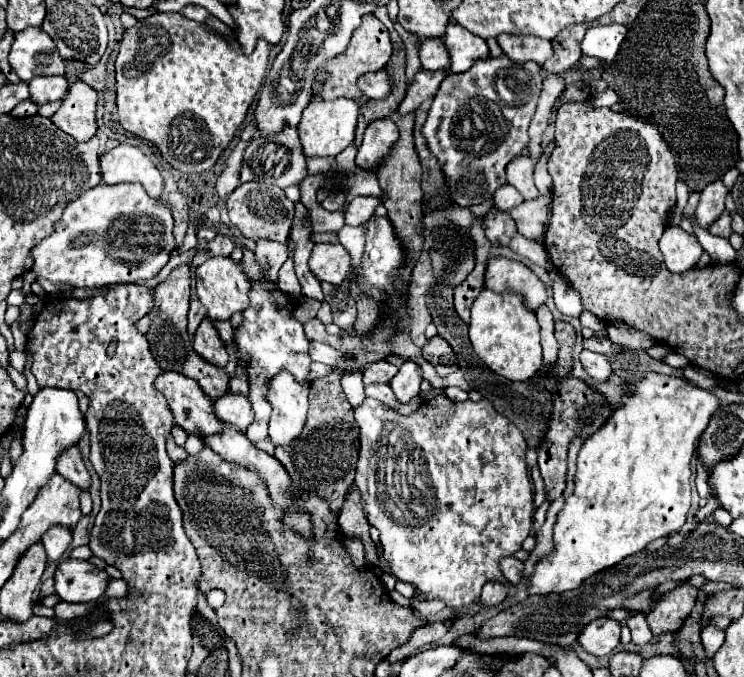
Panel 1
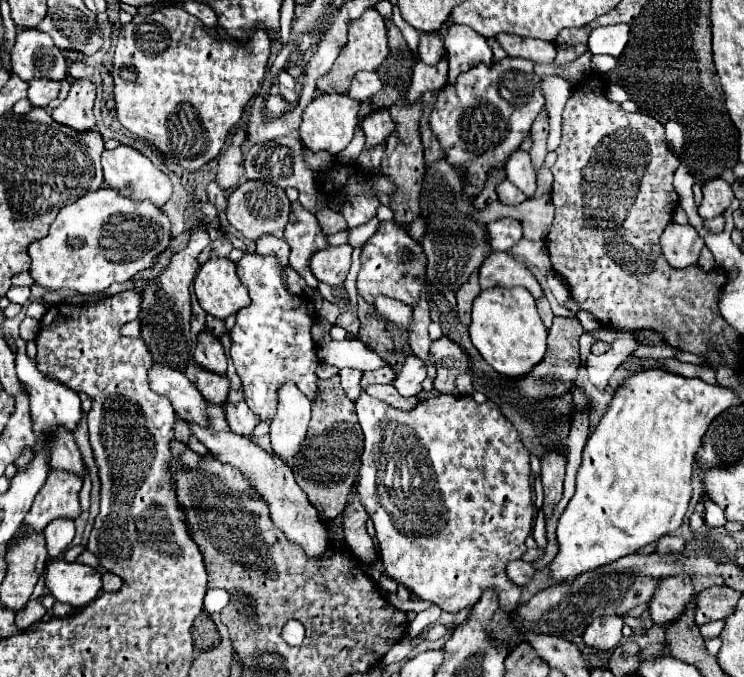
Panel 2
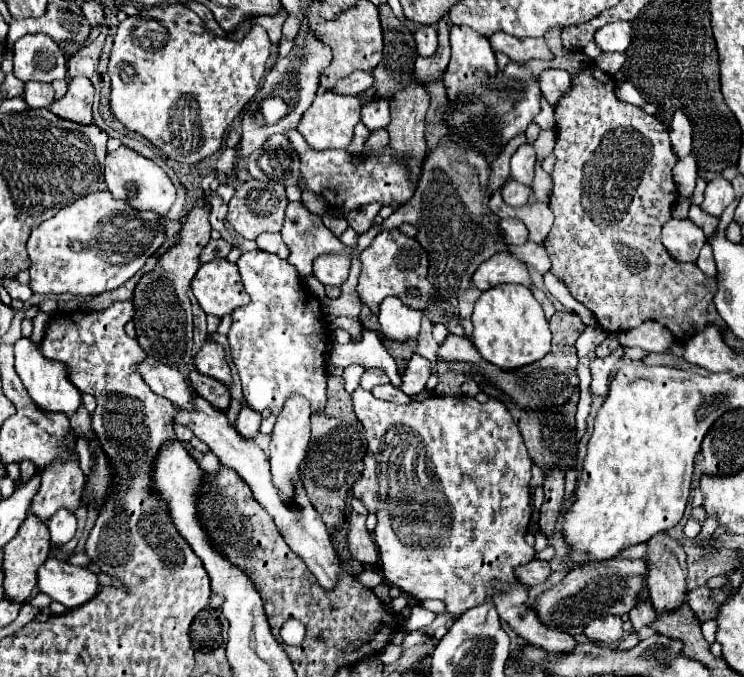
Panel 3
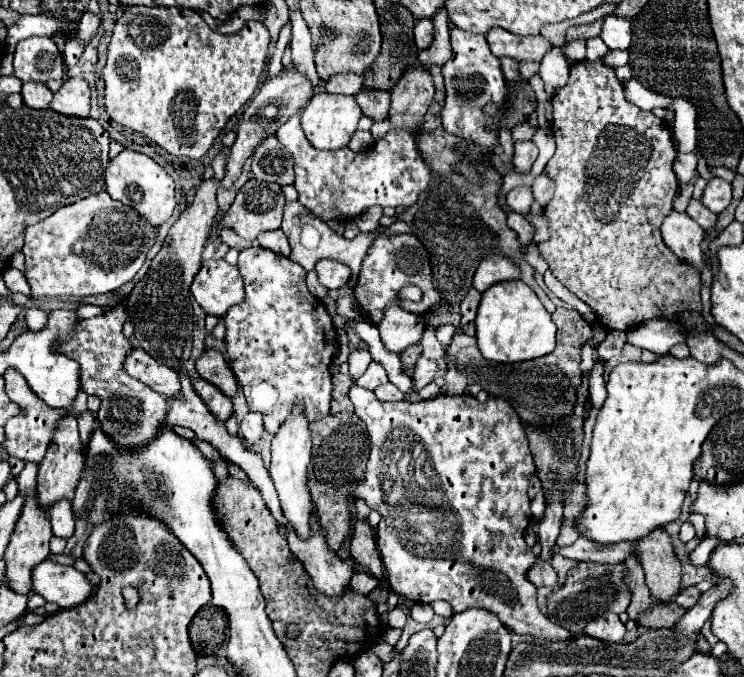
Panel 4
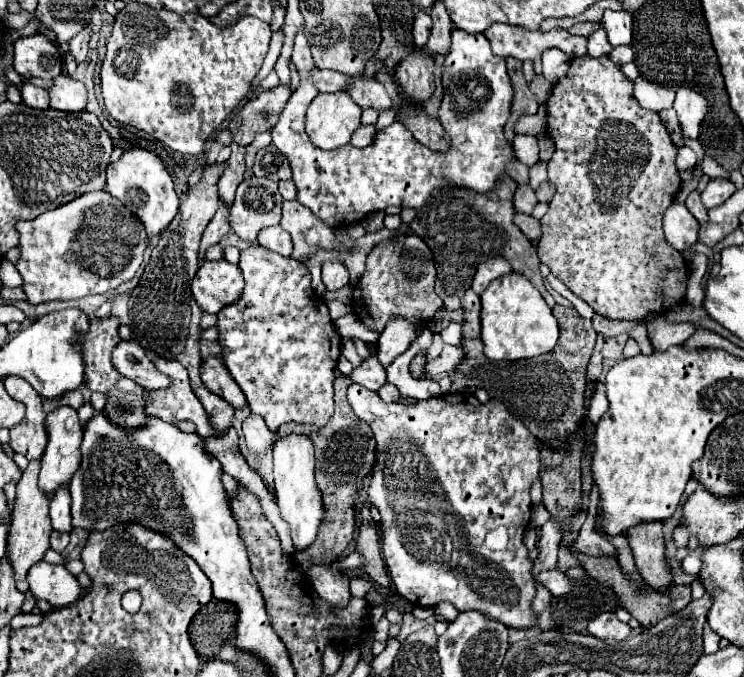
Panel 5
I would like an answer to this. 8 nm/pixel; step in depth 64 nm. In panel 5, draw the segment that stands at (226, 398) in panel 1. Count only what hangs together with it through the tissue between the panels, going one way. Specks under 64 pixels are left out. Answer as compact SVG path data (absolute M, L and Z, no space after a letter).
M250 414L244 422L242 422L242 432L246 438L246 444L250 448L250 452L254 454L264 454L266 448L270 448L276 440L276 434L268 432L268 426L264 424L262 416Z

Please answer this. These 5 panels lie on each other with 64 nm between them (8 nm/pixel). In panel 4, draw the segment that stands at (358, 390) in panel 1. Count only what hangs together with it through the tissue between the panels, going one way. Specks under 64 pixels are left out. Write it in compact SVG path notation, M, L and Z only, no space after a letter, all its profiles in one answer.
M352 350L350 360L348 360L348 366L350 366L348 374L350 374L352 382L356 382L356 378L360 378L366 372L368 364L370 364L370 356L366 350Z

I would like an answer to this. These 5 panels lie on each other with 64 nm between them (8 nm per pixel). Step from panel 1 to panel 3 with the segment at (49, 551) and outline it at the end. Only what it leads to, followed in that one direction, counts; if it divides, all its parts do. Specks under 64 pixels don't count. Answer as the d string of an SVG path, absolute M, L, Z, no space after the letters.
M56 512L52 520L48 520L50 530L50 544L52 548L62 548L74 538L76 532L76 518L72 512Z

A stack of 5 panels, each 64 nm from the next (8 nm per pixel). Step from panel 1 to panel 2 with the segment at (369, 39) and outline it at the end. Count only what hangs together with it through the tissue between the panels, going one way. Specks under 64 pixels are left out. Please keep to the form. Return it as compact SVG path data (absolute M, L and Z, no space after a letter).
M370 8L370 10L366 10L362 14L360 20L350 24L348 44L344 46L342 54L336 58L334 66L322 78L318 78L318 90L322 94L348 94L352 76L356 72L360 72L360 70L378 70L378 66L386 60L388 50L390 48L388 48L388 30L386 30L386 24L380 18L380 14L374 8Z

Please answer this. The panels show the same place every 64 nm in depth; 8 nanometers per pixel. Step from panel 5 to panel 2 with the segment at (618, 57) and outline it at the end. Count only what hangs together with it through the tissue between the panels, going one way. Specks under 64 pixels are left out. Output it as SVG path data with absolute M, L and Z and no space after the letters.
M592 56L590 66L592 66L594 72L604 74L604 72L608 72L608 70L612 70L616 66L616 58L612 58L612 56Z

